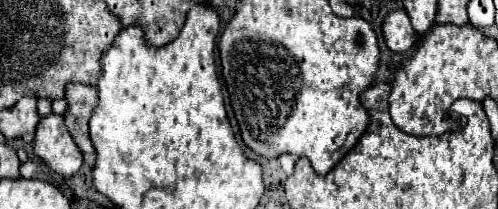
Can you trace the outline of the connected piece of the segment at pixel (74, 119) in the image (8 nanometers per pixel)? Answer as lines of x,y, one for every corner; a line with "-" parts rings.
68,84
66,86
66,100
68,100
68,110
64,114
66,126
78,144
78,148
84,154
84,162
90,166
96,164
96,150
92,146
90,134
88,134
88,122
92,116
92,110
96,108
96,88
84,86
84,84

